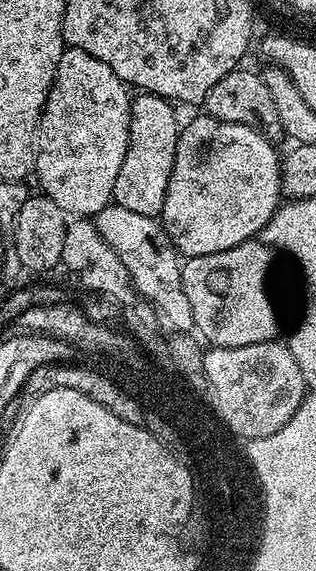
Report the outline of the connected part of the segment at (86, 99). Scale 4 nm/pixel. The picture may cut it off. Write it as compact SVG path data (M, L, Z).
M77 47L65 49L58 61L56 80L40 113L34 168L34 179L40 182L39 190L62 208L65 215L94 217L112 202L114 181L118 178L118 169L122 169L122 157L126 157L131 112L129 88L110 65L102 65L98 57L90 57L90 53Z

